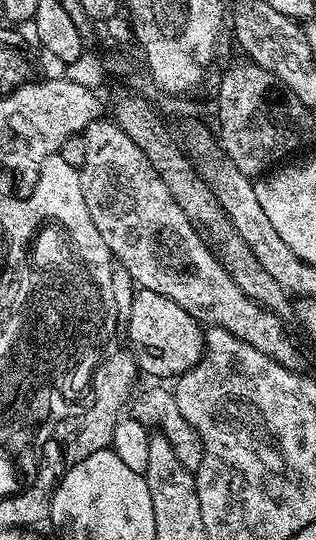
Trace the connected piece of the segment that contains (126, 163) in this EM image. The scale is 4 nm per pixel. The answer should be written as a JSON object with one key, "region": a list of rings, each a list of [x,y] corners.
{"region":[[[111,119],[90,123],[82,136],[86,139],[86,163],[79,169],[82,199],[86,199],[86,211],[90,211],[98,235],[106,239],[106,247],[119,268],[121,265],[139,288],[174,299],[178,307],[190,311],[205,326],[230,331],[242,343],[262,351],[262,355],[270,355],[287,369],[299,370],[300,349],[284,334],[285,322],[254,303],[230,279],[205,238],[186,219],[186,211],[174,203],[174,195],[158,179],[158,171],[150,167],[150,159],[142,155],[134,139]]]}

